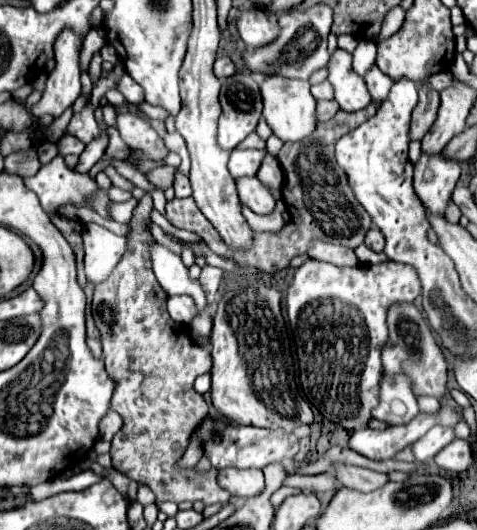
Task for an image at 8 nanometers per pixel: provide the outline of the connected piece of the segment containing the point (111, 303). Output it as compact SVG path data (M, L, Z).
M145 195L131 219L131 247L127 247L127 255L119 261L119 265L111 271L107 281L95 285L95 295L93 295L93 319L95 325L101 333L103 341L103 361L105 369L111 379L115 379L115 391L113 391L113 401L111 409L117 411L125 425L123 429L113 437L111 441L111 457L113 457L113 467L127 477L145 483L157 497L157 501L203 501L205 505L213 503L229 503L231 493L223 489L217 483L217 469L209 469L205 473L197 473L195 469L185 469L179 471L175 467L177 459L185 453L191 431L195 429L195 423L201 423L203 417L207 415L209 403L205 401L203 395L199 395L193 389L193 381L211 371L211 355L207 347L195 347L191 335L187 333L185 325L175 323L167 315L167 293L159 287L153 271L151 271L151 255L147 255L147 243L151 243L151 233L147 229L149 225L149 213L153 209L151 197Z

